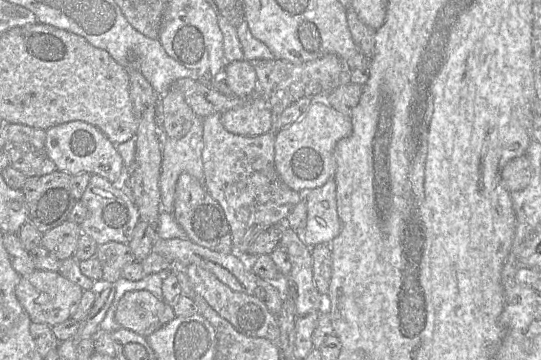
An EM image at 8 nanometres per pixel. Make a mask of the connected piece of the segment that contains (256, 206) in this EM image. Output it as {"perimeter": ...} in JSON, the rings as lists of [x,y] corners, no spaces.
{"perimeter":[[[215,113],[203,118],[203,143],[203,185],[209,195],[223,208],[230,227],[234,251],[246,257],[253,239],[265,229],[285,222],[303,199],[302,194],[287,186],[276,171],[275,132],[258,136],[236,135],[223,127],[221,113]]]}

